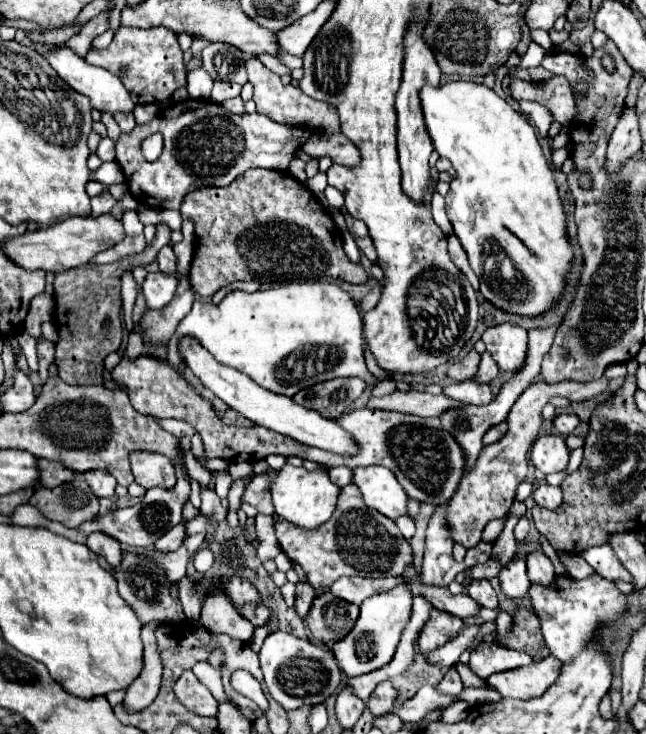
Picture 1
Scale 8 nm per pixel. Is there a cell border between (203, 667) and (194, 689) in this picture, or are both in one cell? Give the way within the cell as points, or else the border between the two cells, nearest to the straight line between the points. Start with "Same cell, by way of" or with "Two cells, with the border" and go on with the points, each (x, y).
Two cells, with the border (192, 669), (192, 672), (208, 687), (216, 702), (219, 703)

